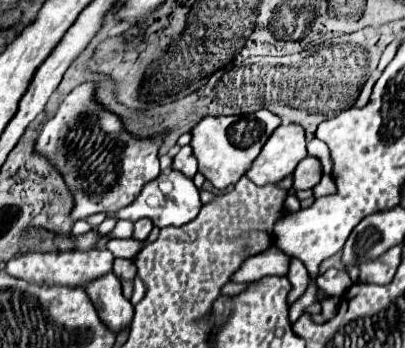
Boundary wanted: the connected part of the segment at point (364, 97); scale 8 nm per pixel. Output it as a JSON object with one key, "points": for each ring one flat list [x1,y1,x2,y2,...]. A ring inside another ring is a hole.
{"points":[[376,71,370,76,365,83,365,86,363,86,363,90,361,90,361,96,359,96,359,100,355,102,355,106,363,106,363,104,367,104,367,100,369,100,369,96,371,96,373,86,378,80,380,74,380,72]]}

